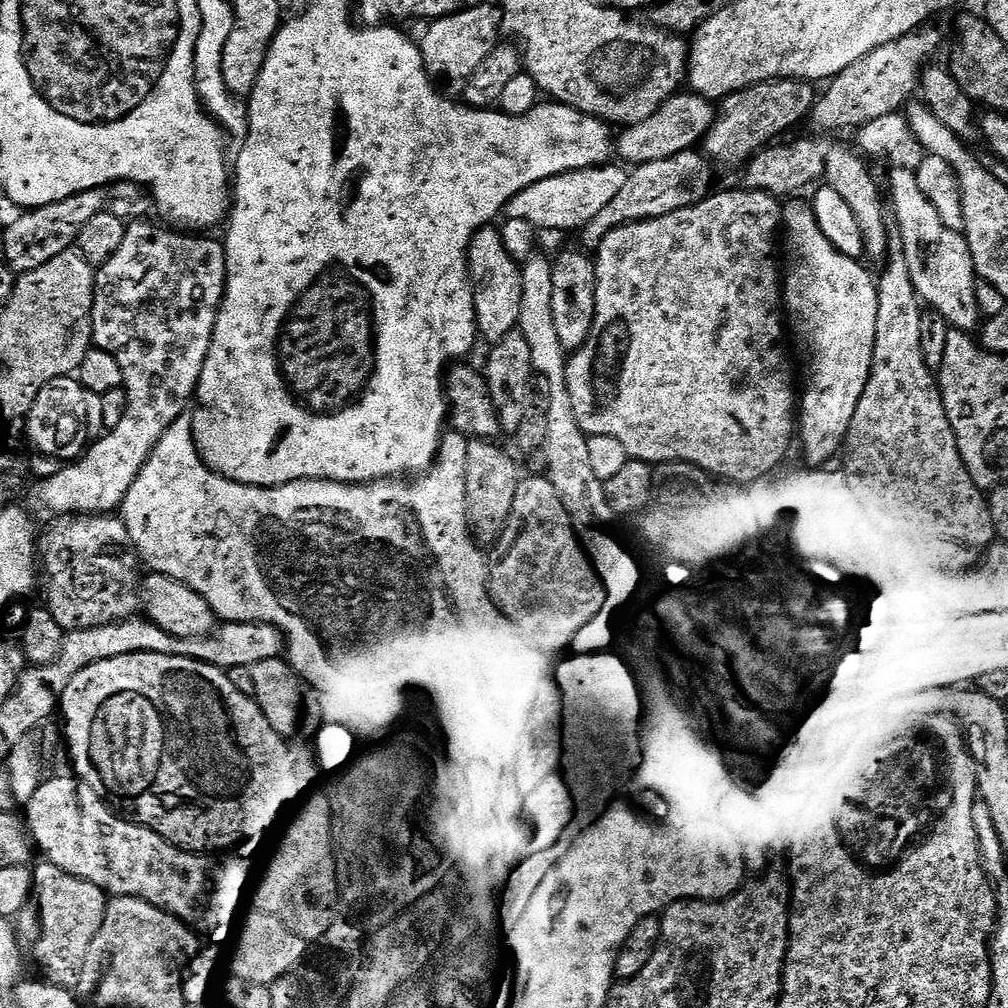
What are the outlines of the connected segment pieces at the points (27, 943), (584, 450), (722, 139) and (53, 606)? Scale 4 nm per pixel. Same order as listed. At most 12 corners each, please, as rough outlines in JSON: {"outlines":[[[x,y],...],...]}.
{"outlines":[[[38,864],[19,952],[76,990],[110,897]],[[554,260],[522,261],[519,331],[548,379],[547,475],[598,523],[614,513],[591,461],[554,316]],[[806,80],[723,97],[707,151],[743,165],[811,113]],[[108,514],[38,540],[38,580],[61,633],[131,620],[137,561]]]}

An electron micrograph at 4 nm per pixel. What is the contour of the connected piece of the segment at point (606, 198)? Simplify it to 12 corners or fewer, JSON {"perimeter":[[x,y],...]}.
{"perimeter":[[622,172],[544,177],[506,205],[541,229],[564,228],[614,198]]}

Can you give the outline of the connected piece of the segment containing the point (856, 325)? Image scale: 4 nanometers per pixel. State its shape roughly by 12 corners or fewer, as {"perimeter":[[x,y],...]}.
{"perimeter":[[782,208],[782,308],[808,355],[798,444],[824,466],[866,390],[876,280]]}

